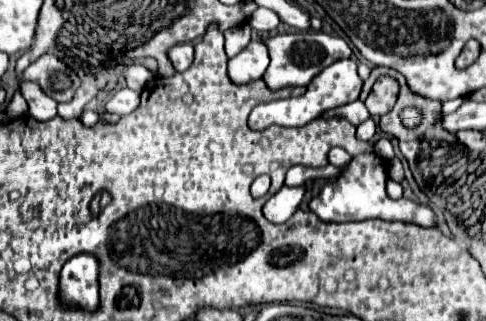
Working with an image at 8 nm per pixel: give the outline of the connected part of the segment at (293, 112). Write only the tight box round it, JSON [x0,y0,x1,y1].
[248,60,363,130]

